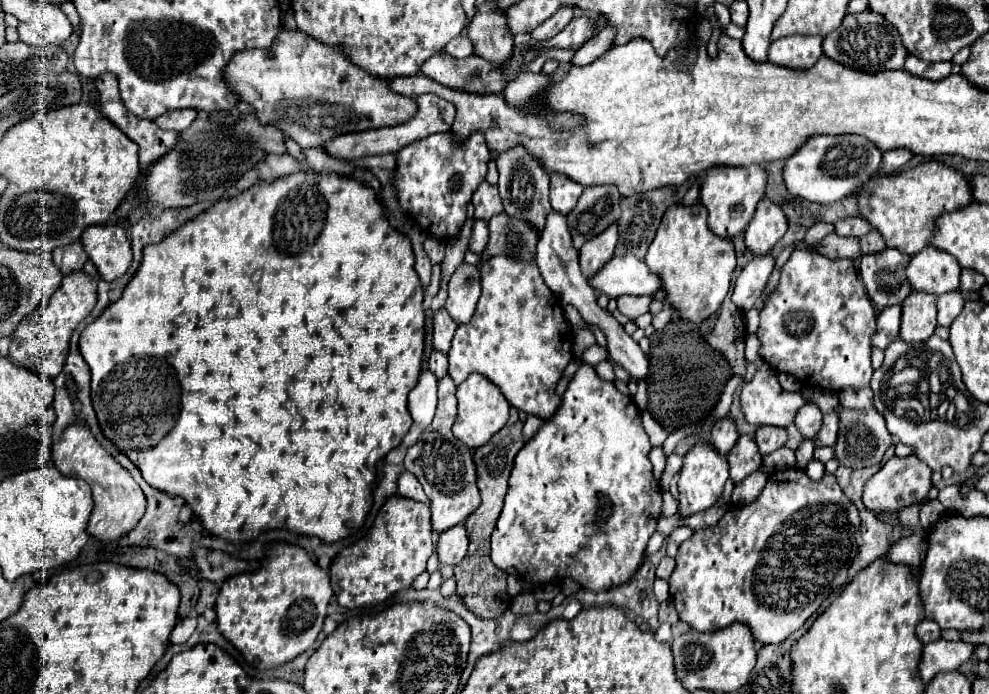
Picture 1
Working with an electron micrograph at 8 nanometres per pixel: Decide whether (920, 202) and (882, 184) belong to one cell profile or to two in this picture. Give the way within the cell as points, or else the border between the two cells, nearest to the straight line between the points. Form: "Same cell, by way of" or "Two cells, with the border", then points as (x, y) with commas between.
Same cell, by way of (909, 202)

